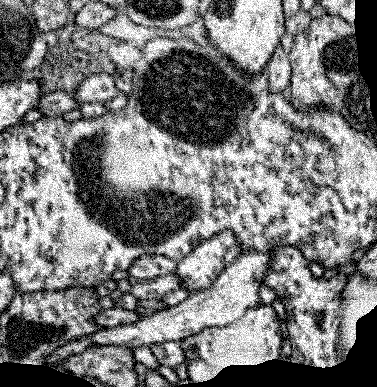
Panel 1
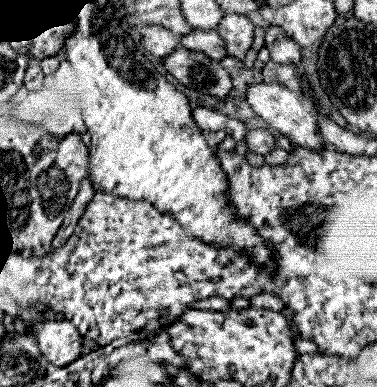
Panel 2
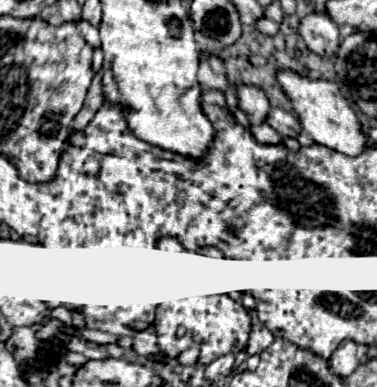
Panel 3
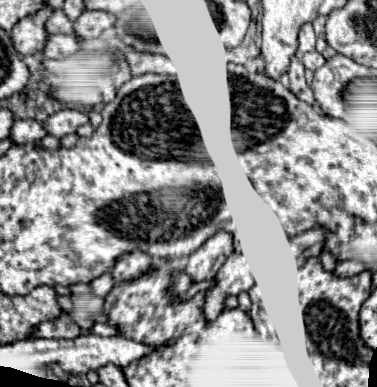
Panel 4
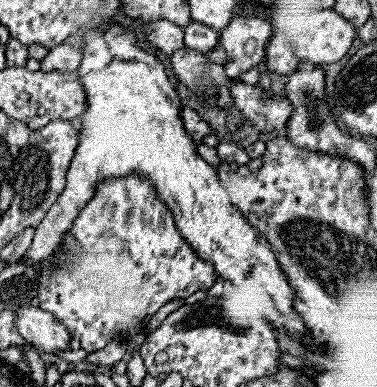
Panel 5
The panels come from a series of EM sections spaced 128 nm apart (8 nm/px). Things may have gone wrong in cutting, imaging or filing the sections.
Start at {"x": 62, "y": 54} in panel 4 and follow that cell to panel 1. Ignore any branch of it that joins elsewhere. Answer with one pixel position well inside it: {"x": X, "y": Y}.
{"x": 94, "y": 15}

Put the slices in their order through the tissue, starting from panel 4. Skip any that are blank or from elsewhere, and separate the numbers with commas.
4, 1, 3, 2, 5

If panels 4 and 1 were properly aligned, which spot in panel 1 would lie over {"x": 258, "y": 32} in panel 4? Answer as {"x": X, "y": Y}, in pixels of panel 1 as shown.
{"x": 224, "y": 1}

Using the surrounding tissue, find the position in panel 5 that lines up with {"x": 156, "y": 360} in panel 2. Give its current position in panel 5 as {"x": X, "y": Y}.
{"x": 129, "y": 365}

